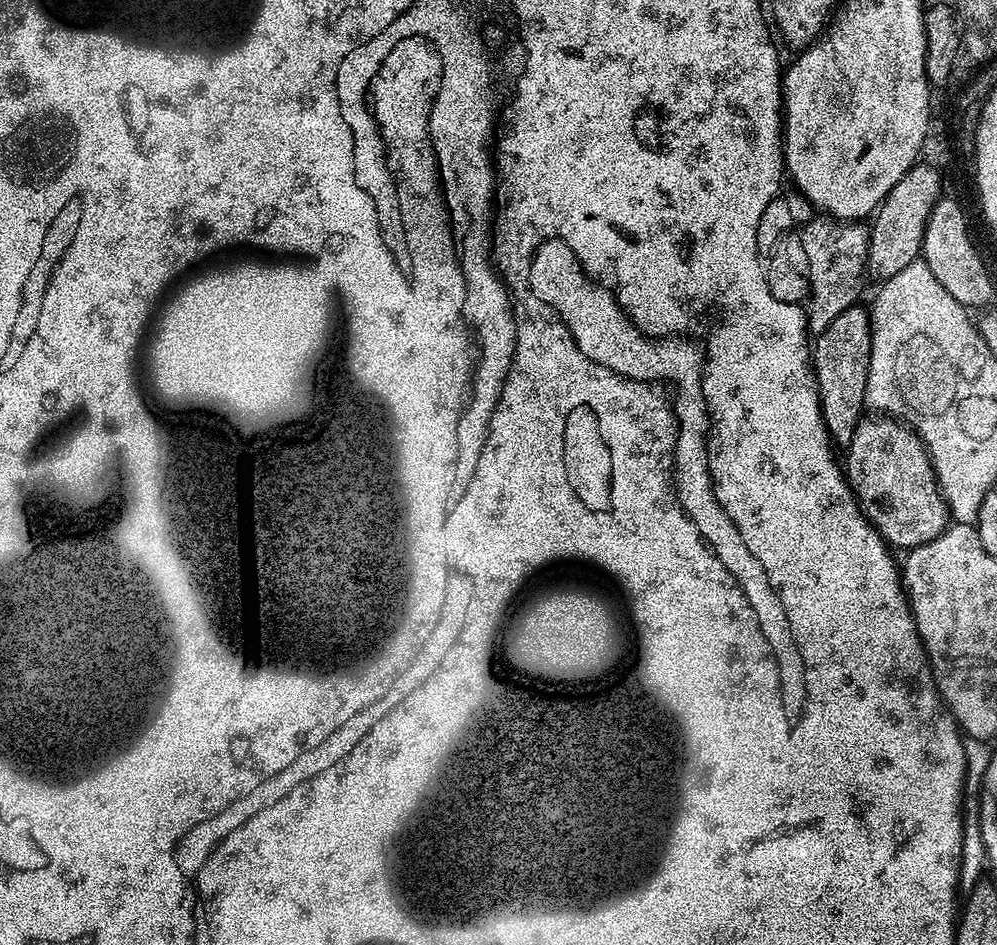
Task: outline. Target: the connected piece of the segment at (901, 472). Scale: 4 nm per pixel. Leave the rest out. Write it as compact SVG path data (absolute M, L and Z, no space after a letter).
M868 414L860 420L853 432L853 438L846 447L846 475L848 485L856 495L864 517L871 522L876 533L893 549L911 550L938 538L950 523L948 503L940 492L940 484L936 481L936 471L932 469L932 459L917 432L913 432L907 424L883 414Z

